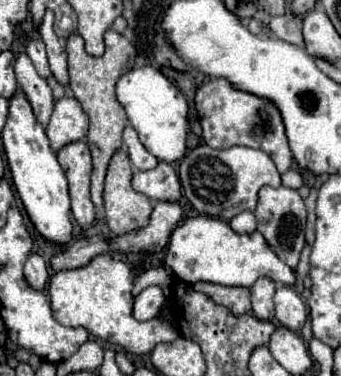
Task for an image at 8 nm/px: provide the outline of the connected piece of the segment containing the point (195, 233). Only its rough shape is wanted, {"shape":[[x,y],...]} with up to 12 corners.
{"shape":[[180,221],[166,271],[186,283],[252,287],[296,275],[254,231]]}

